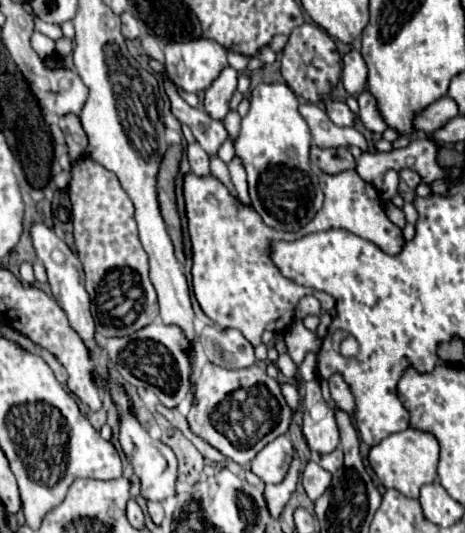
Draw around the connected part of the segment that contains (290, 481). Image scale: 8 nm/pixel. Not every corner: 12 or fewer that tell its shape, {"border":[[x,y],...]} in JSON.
{"border":[[298,457],[282,483],[266,485],[272,517],[288,503],[298,483]]}

